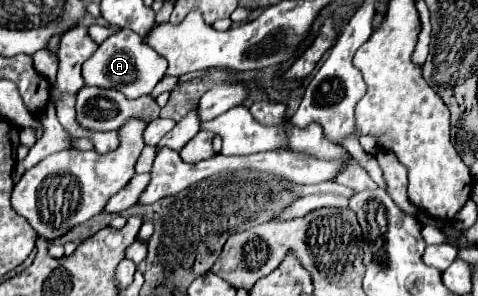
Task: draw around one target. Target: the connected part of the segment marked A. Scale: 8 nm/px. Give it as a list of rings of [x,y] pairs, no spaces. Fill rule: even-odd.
[[[120,30],[118,34],[106,38],[84,62],[82,76],[86,86],[114,88],[124,92],[128,98],[140,98],[150,94],[152,88],[164,78],[166,66],[166,60],[162,60],[150,46],[144,46],[142,36],[136,36],[132,30]]]

